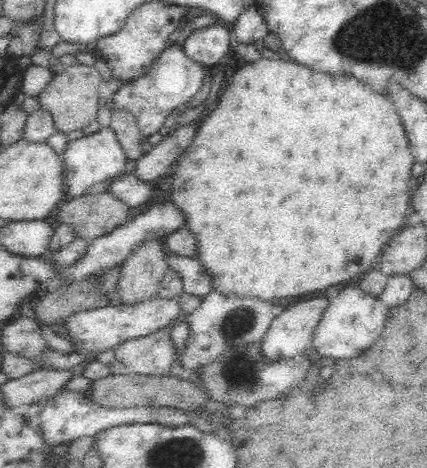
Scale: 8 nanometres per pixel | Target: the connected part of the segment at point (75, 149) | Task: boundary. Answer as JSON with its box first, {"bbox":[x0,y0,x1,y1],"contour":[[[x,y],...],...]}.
{"bbox":[61,125,128,198],"contour":[[[111,125],[101,126],[97,132],[68,141],[61,158],[65,167],[64,179],[67,180],[65,182],[67,192],[75,198],[84,195],[86,190],[96,183],[124,173],[128,160],[119,139],[117,139],[117,133]]]}

